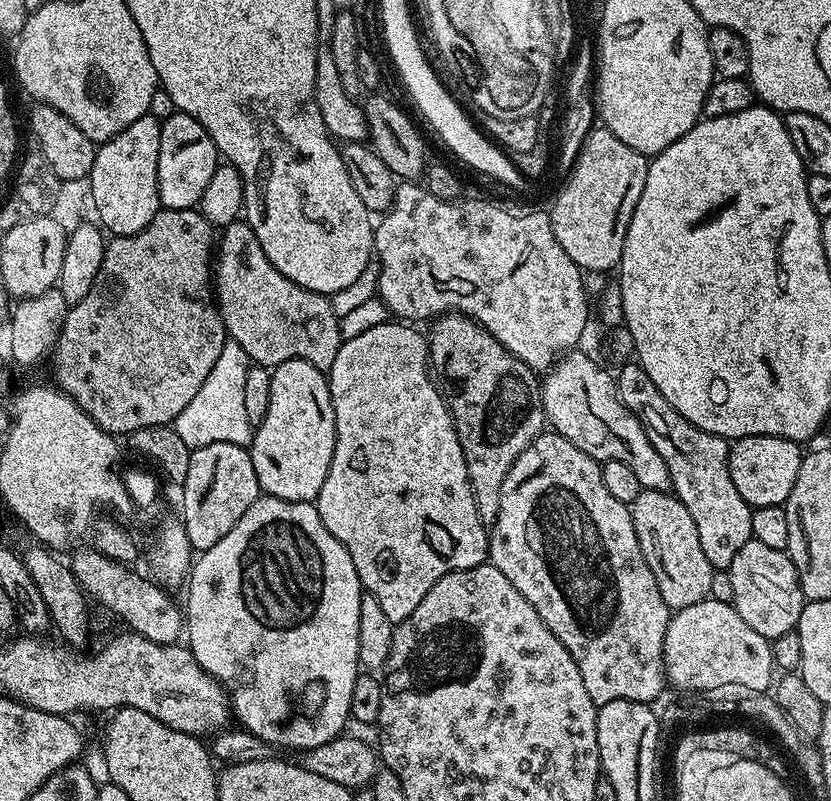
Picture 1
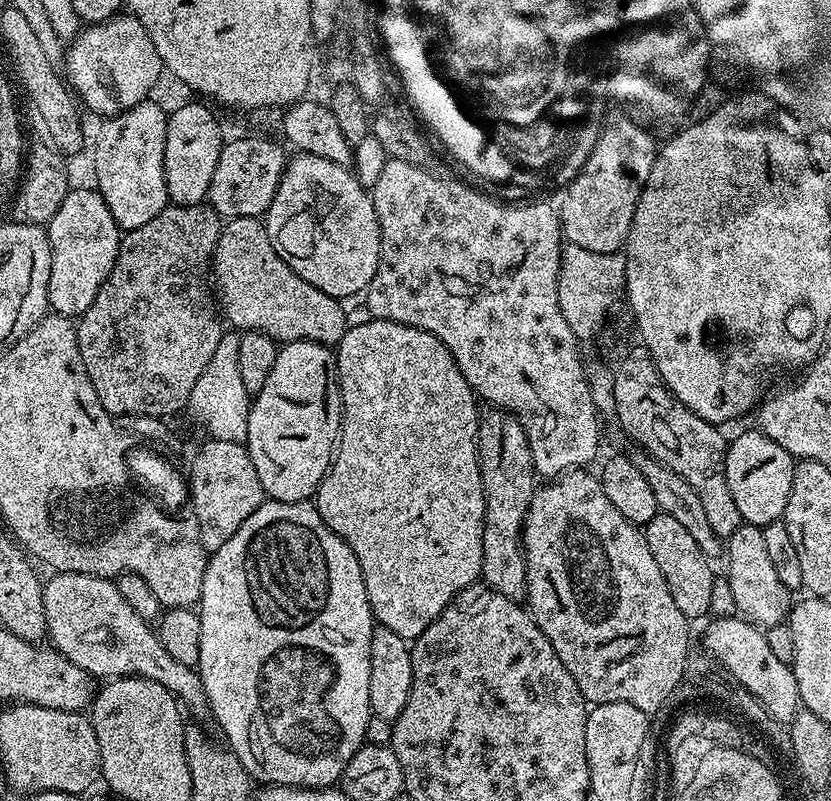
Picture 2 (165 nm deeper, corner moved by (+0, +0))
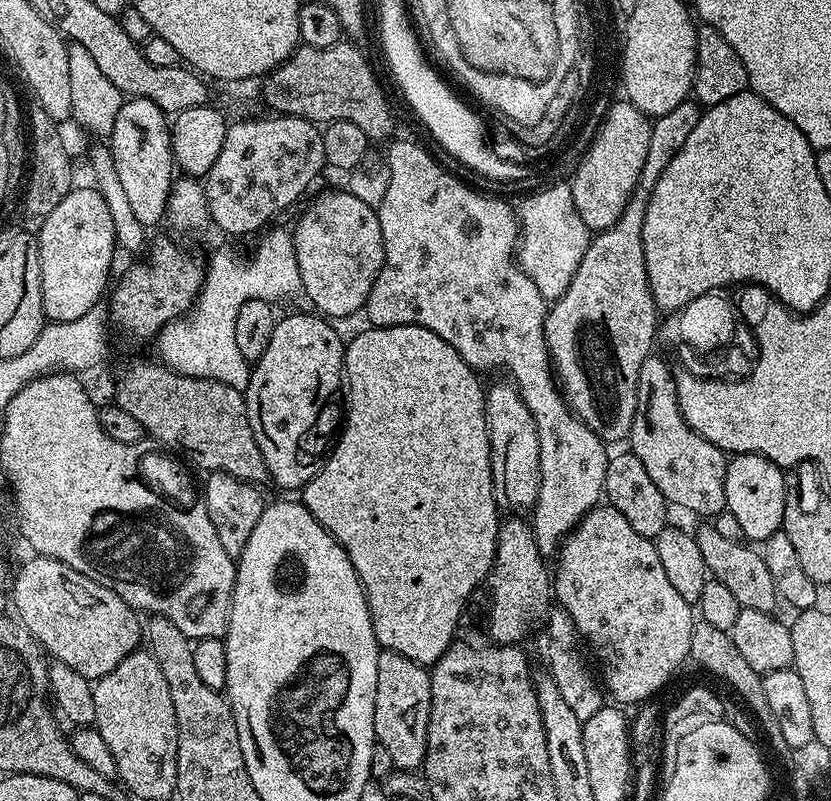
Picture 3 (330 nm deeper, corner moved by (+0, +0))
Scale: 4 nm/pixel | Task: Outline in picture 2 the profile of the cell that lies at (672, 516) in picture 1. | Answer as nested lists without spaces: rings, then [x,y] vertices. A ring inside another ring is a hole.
[[[659,511],[650,522],[643,525],[646,546],[650,546],[650,554],[654,554],[654,562],[658,562],[658,570],[662,570],[662,578],[666,578],[666,586],[670,586],[670,598],[678,605],[678,610],[689,622],[696,622],[710,613],[710,593],[714,591],[717,577],[712,573],[713,566],[709,558],[698,550],[698,542],[688,533],[686,526],[680,525],[670,514]]]

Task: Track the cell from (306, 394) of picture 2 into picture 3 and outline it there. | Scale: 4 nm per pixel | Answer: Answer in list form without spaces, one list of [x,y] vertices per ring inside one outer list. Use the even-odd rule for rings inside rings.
[[[311,315],[277,319],[270,346],[251,365],[248,387],[243,389],[254,442],[262,450],[267,475],[280,488],[303,489],[324,465],[330,439],[326,429],[316,427],[324,407],[342,388],[345,341],[323,315]]]

